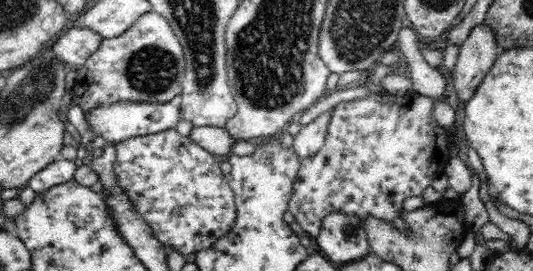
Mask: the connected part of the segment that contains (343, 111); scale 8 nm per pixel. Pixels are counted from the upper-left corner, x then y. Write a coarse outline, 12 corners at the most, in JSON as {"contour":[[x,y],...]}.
{"contour":[[369,95],[331,110],[288,211],[388,220],[444,172],[435,99]]}

